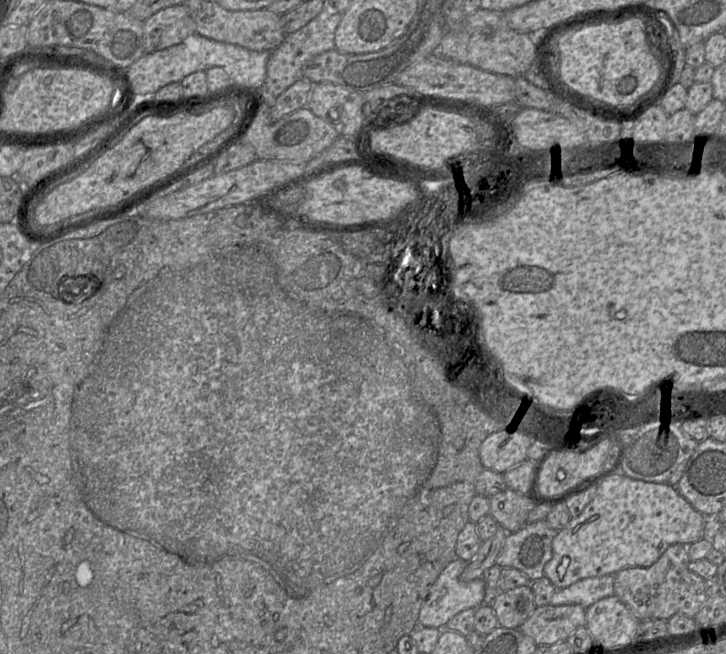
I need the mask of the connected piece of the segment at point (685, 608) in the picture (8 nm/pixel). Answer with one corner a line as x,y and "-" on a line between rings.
683,544
669,546
649,567
630,567
614,575
614,593
641,621
669,620
673,615
694,618
707,600
705,580
689,570
688,548

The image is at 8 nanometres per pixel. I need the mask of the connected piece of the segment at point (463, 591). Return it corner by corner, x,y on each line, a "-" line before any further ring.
455,558
441,572
435,583
431,586
428,597
420,609
419,626
430,628
445,627
447,622
461,611
469,608
476,609
483,604
485,581
482,578
470,582
463,582
460,579
467,564
467,561

